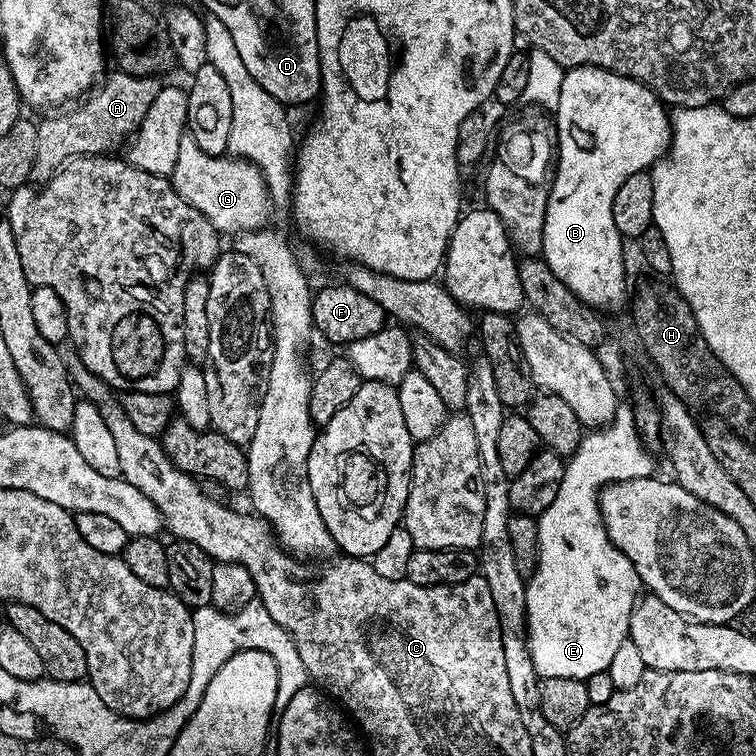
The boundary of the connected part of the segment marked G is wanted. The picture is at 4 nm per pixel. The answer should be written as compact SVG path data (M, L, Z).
M190 138L178 146L178 158L170 177L172 186L183 200L190 202L212 223L221 234L243 234L265 227L268 220L270 197L268 187L258 170L249 160L241 160L231 154L211 156L206 154Z

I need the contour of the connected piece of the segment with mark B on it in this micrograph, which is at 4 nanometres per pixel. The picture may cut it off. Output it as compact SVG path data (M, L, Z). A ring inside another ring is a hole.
M569 68L563 73L558 106L554 110L554 171L548 189L546 222L542 230L542 258L550 266L550 270L554 270L554 274L558 274L558 278L562 278L562 282L566 282L566 286L570 286L570 290L574 290L574 294L578 294L578 298L582 298L582 302L586 302L591 308L595 308L601 313L609 314L608 312L622 307L623 304L625 307L630 296L630 284L628 288L628 280L624 277L624 244L626 244L626 240L620 235L618 226L614 226L614 194L618 194L618 186L622 186L622 182L630 174L649 171L656 161L667 153L668 145L671 143L672 121L669 109L664 101L658 99L642 82L619 76L610 70L601 68Z

